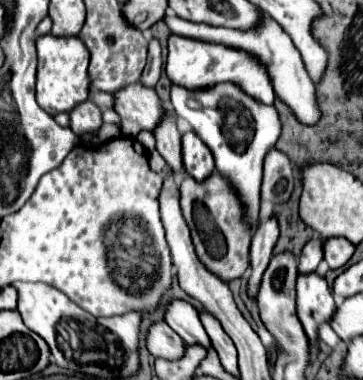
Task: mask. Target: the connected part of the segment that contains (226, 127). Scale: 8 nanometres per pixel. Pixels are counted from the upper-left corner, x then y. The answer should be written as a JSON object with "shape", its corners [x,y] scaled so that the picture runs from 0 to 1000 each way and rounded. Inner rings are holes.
{"shape":[[[606,216],[579,232],[529,237],[529,253],[551,268],[551,289],[518,284],[518,253],[523,242],[507,226],[474,221],[468,258],[474,284],[496,305],[488,318],[488,337],[504,355],[529,345],[551,358],[551,368],[579,389],[595,447],[617,458],[661,511],[661,526],[678,532],[678,574],[705,600],[711,553],[716,553],[716,489],[722,489],[722,432],[738,395],[766,374],[777,347],[777,321],[766,305],[760,279],[733,279],[716,263],[683,253],[661,226],[639,216]]]}

